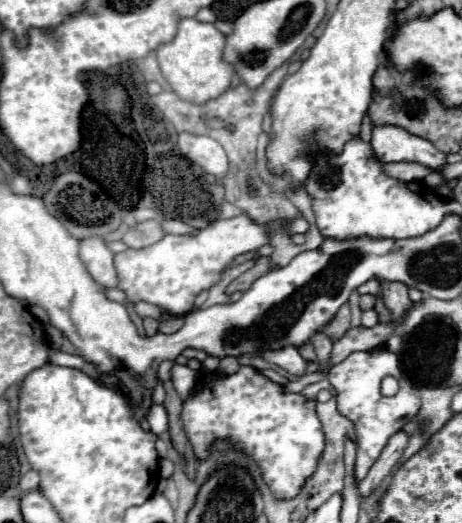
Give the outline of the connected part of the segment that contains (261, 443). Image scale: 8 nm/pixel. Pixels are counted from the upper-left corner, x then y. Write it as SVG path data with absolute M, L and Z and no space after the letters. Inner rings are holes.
M240 367L234 375L228 375L228 377L218 377L218 375L200 377L200 381L204 381L204 383L196 385L196 389L184 401L184 409L182 409L184 429L194 447L194 455L198 459L208 457L208 445L214 439L228 437L236 443L238 449L246 451L248 455L252 455L258 461L264 481L270 485L272 493L278 499L296 497L300 493L302 485L306 483L306 479L314 473L318 459L322 455L322 449L324 449L324 431L322 431L322 425L314 411L316 403L304 399L298 393L284 393L278 383L272 383L270 379L262 377L252 367Z

